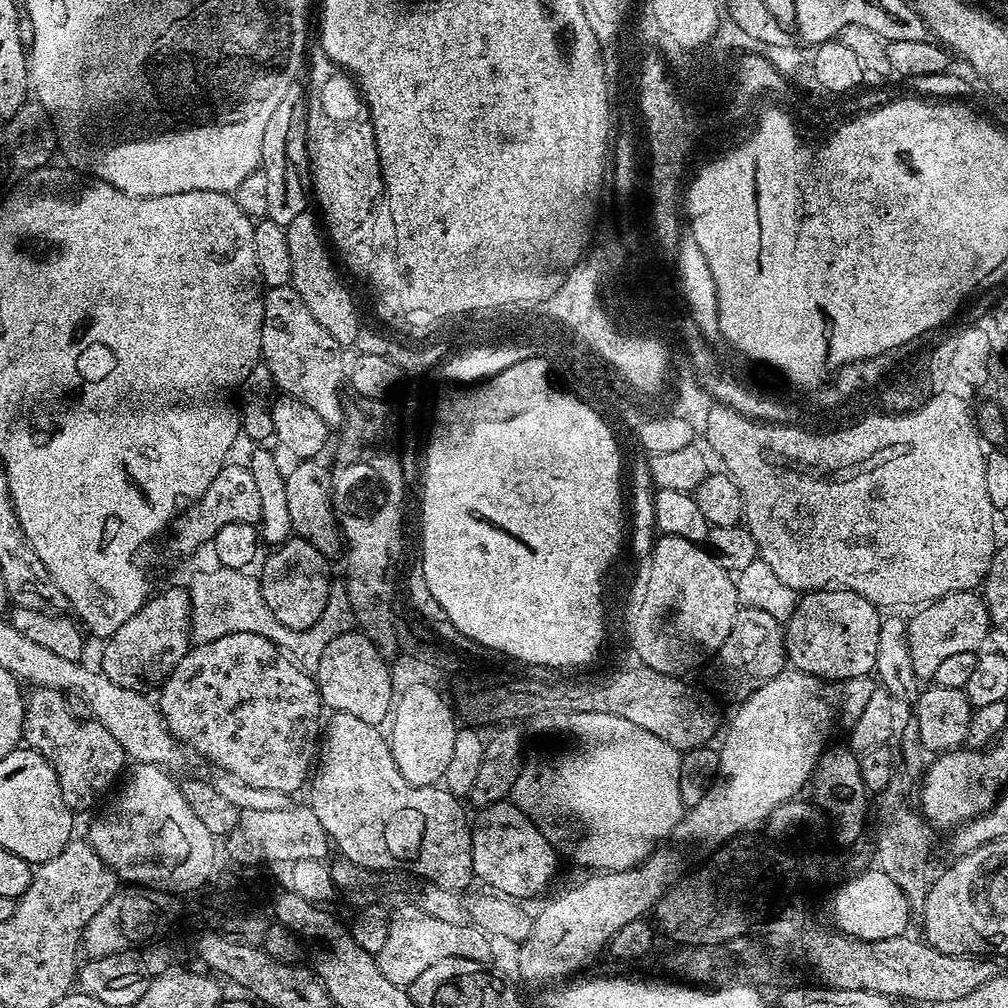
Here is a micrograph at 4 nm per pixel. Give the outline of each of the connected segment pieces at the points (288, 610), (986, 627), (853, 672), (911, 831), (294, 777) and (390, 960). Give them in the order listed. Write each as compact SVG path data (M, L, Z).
M289 538L283 544L273 547L269 552L272 553L268 557L266 557L267 555L263 557L263 560L265 559L264 569L258 572L262 598L266 598L266 606L270 606L274 618L278 618L278 622L282 622L282 626L286 626L290 630L301 632L314 626L314 622L318 622L326 610L330 587L330 579L328 580L329 561L310 542L299 538Z
M975 591L946 594L940 600L923 605L917 612L920 613L913 620L909 619L907 626L910 661L920 682L931 681L945 658L963 652L979 653L989 639L992 623L988 617L988 606L983 595Z
M833 586L803 593L794 607L792 617L786 620L784 651L795 671L835 681L868 676L875 669L882 621L877 605L847 588Z
M914 716L909 717L904 726L901 725L897 742L899 748L897 746L897 758L893 765L890 782L887 783L886 790L879 797L878 830L876 832L877 867L879 871L888 874L897 883L898 888L905 894L913 913L920 914L925 908L930 887L928 850L932 834L927 821L914 805L913 794L916 785L923 779L929 765L935 760L936 754L922 746L918 722Z
M239 632L238 634L226 634L214 642L189 647L182 662L178 662L178 666L174 666L174 670L165 678L163 684L159 685L159 692L158 707L164 715L164 724L168 727L168 732L181 745L189 744L202 759L209 760L216 768L221 768L219 770L221 773L241 780L246 786L262 786L262 790L282 790L289 794L295 794L300 787L303 789L309 783L310 773L313 771L314 761L318 756L318 741L322 736L320 691L313 673L301 668L283 648L279 648L272 640L268 640L262 634Z
M402 904L391 909L388 917L390 931L386 934L386 943L382 950L375 953L376 965L390 982L407 986L423 974L428 964L442 962L442 958L470 958L482 965L489 963L492 956L493 941L485 936L475 924L465 922L441 922L426 910L418 910L418 906Z

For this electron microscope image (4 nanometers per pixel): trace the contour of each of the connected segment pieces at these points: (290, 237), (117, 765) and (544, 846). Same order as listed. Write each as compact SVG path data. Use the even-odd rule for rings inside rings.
M309 210L298 214L298 218L294 218L294 222L288 224L287 230L286 242L290 242L293 290L298 294L298 298L302 298L302 302L306 302L306 310L310 310L310 314L314 314L318 326L322 326L322 330L326 330L326 334L330 334L330 338L334 338L334 342L338 342L341 349L351 349L358 338L361 325L361 313L356 312L358 300L353 289L351 292L344 285L343 278L340 277L341 269L330 251L329 241L322 231L322 224L317 213Z
M56 688L31 689L24 709L23 743L34 749L50 766L54 766L54 774L58 774L58 782L62 786L62 798L66 798L66 806L73 813L80 814L92 808L108 792L108 787L121 779L120 771L126 765L126 757L122 746L114 742L114 734L106 730L97 720L88 718L83 724L68 709L65 693Z
M501 802L483 809L472 824L472 871L489 884L489 889L517 902L544 892L556 876L557 849L536 829L531 818L515 803Z

